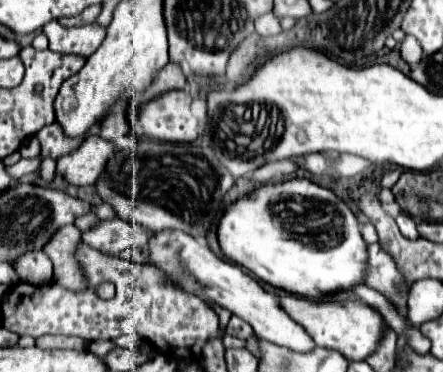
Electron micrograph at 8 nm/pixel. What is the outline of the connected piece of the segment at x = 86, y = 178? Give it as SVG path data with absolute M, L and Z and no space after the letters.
M88 137L68 155L56 159L56 171L64 181L76 187L92 185L104 171L104 165L114 157L116 145L102 137Z

